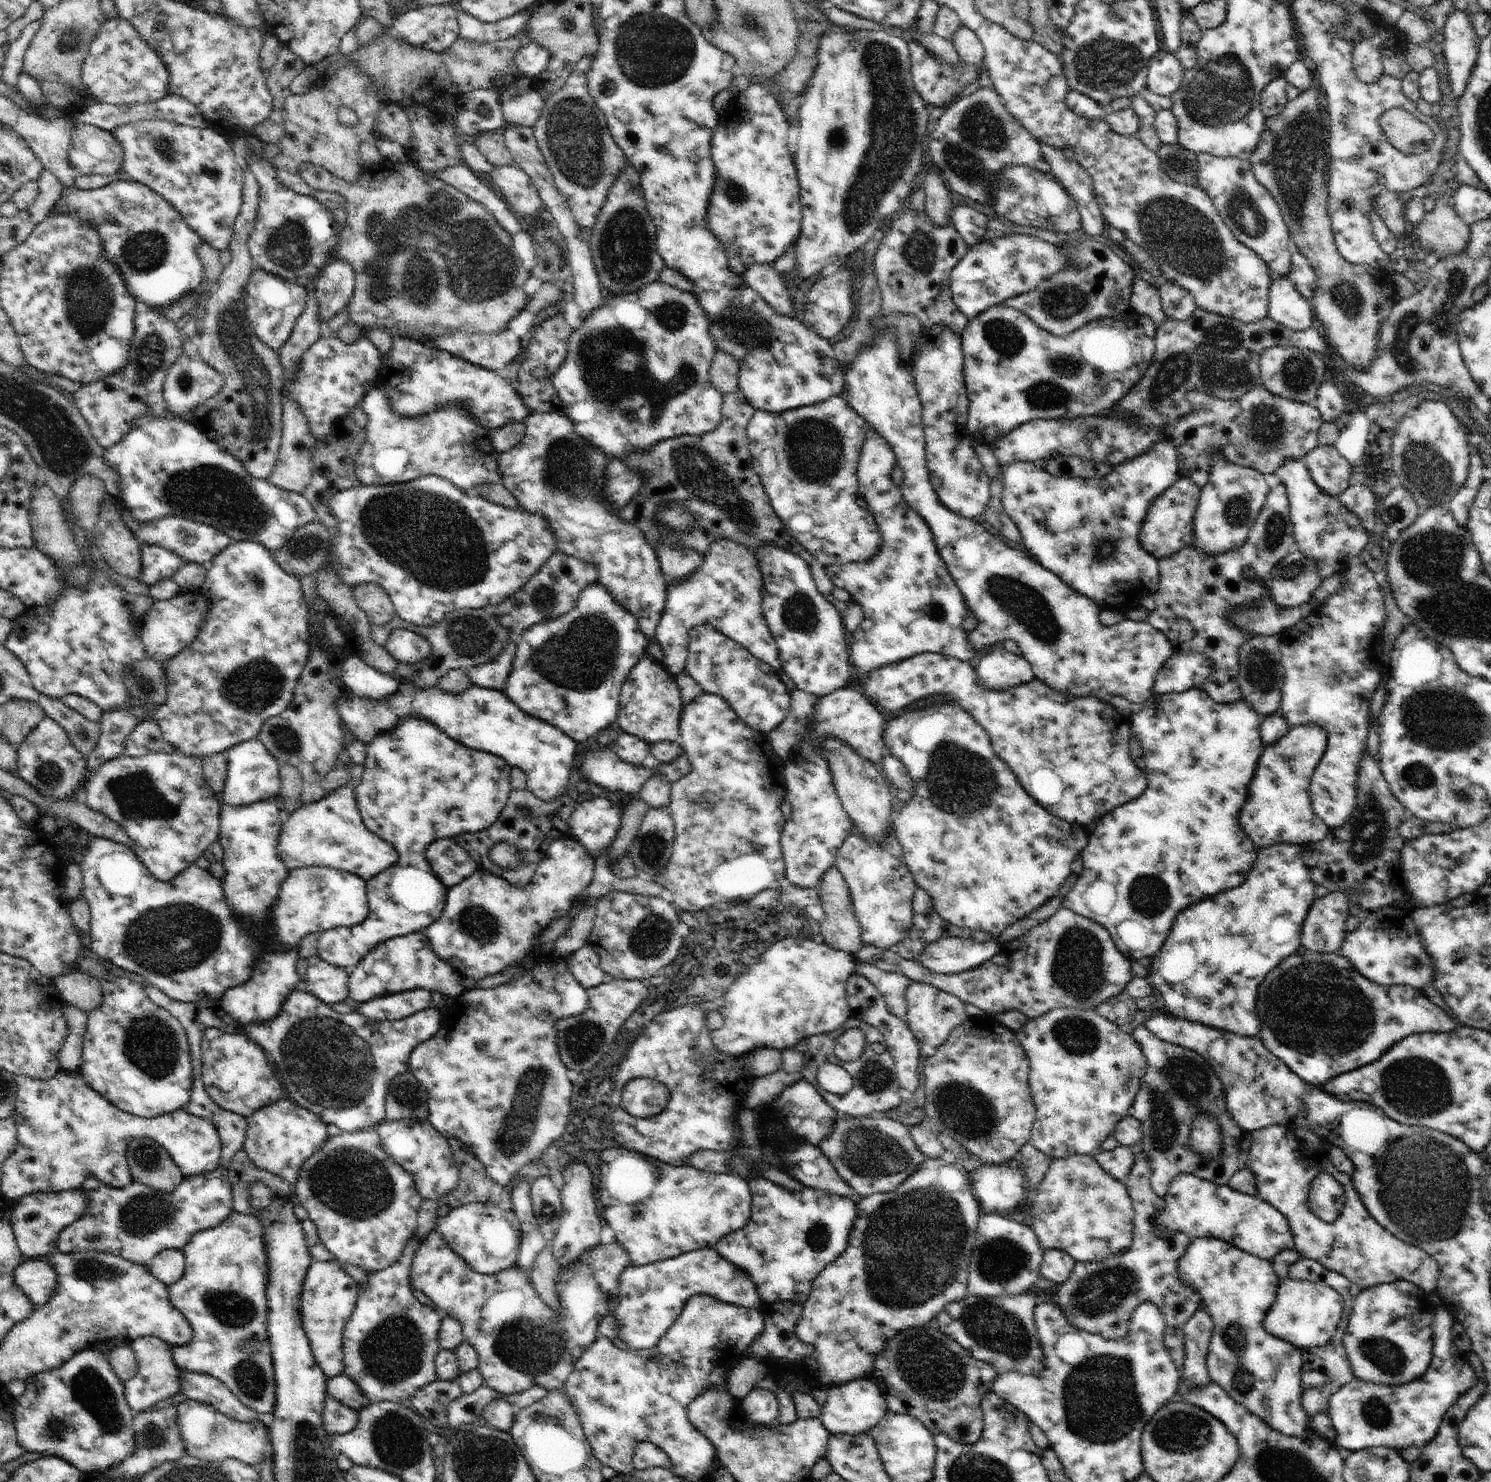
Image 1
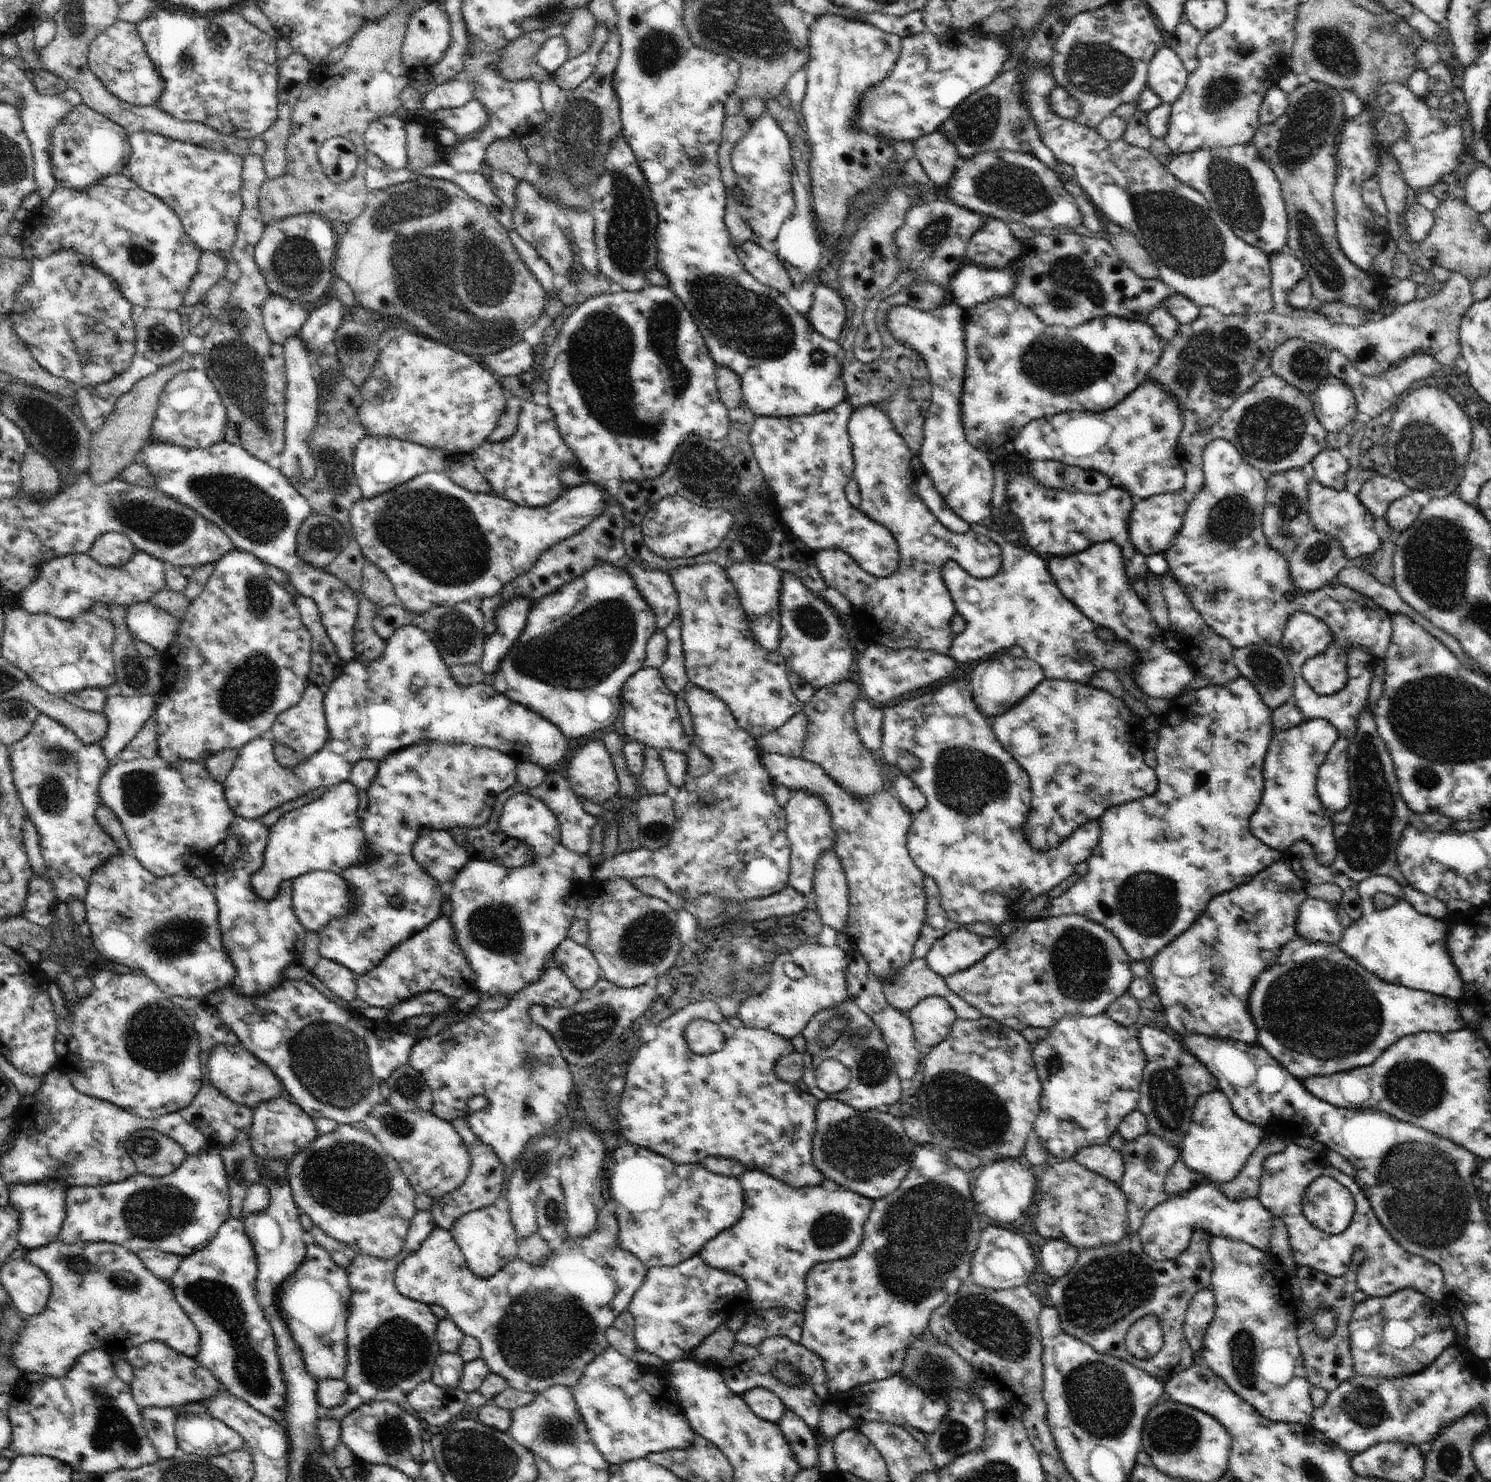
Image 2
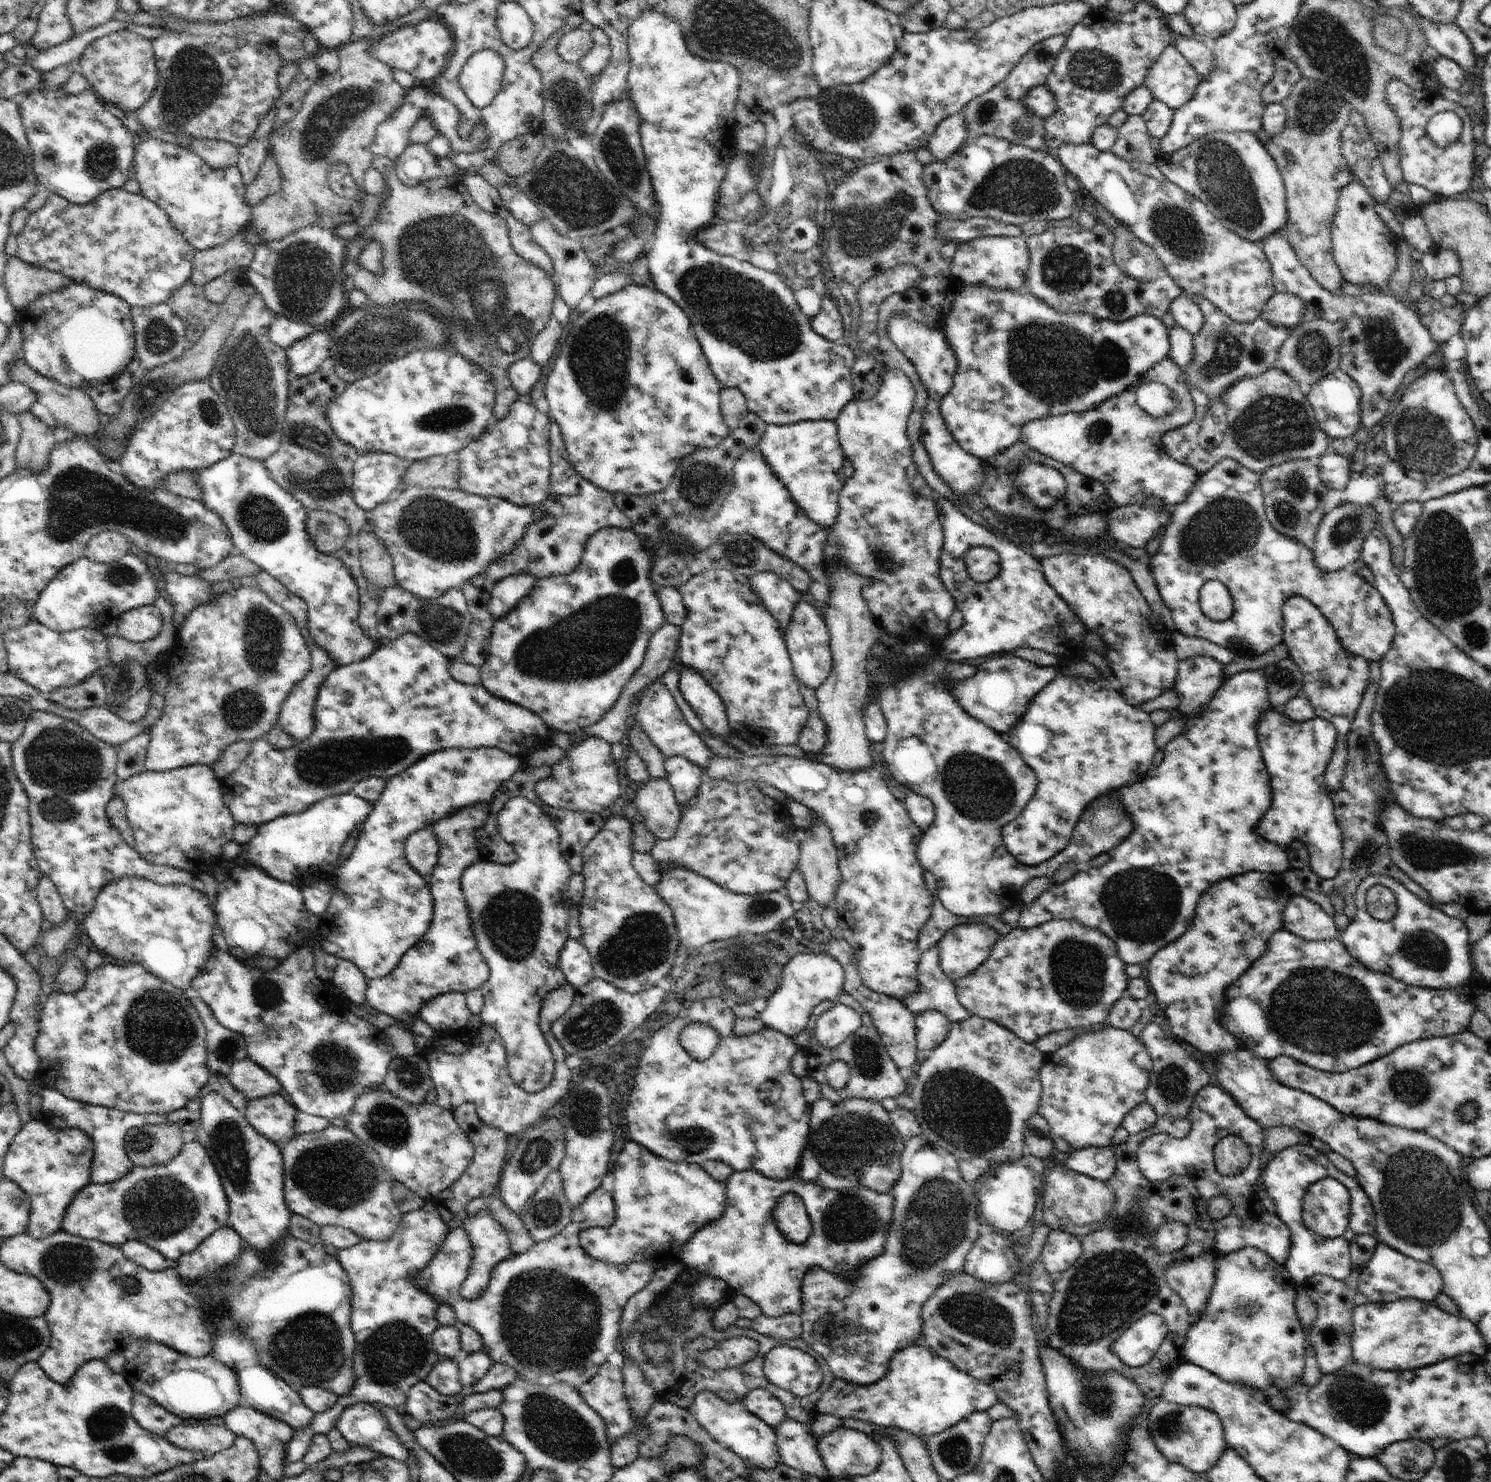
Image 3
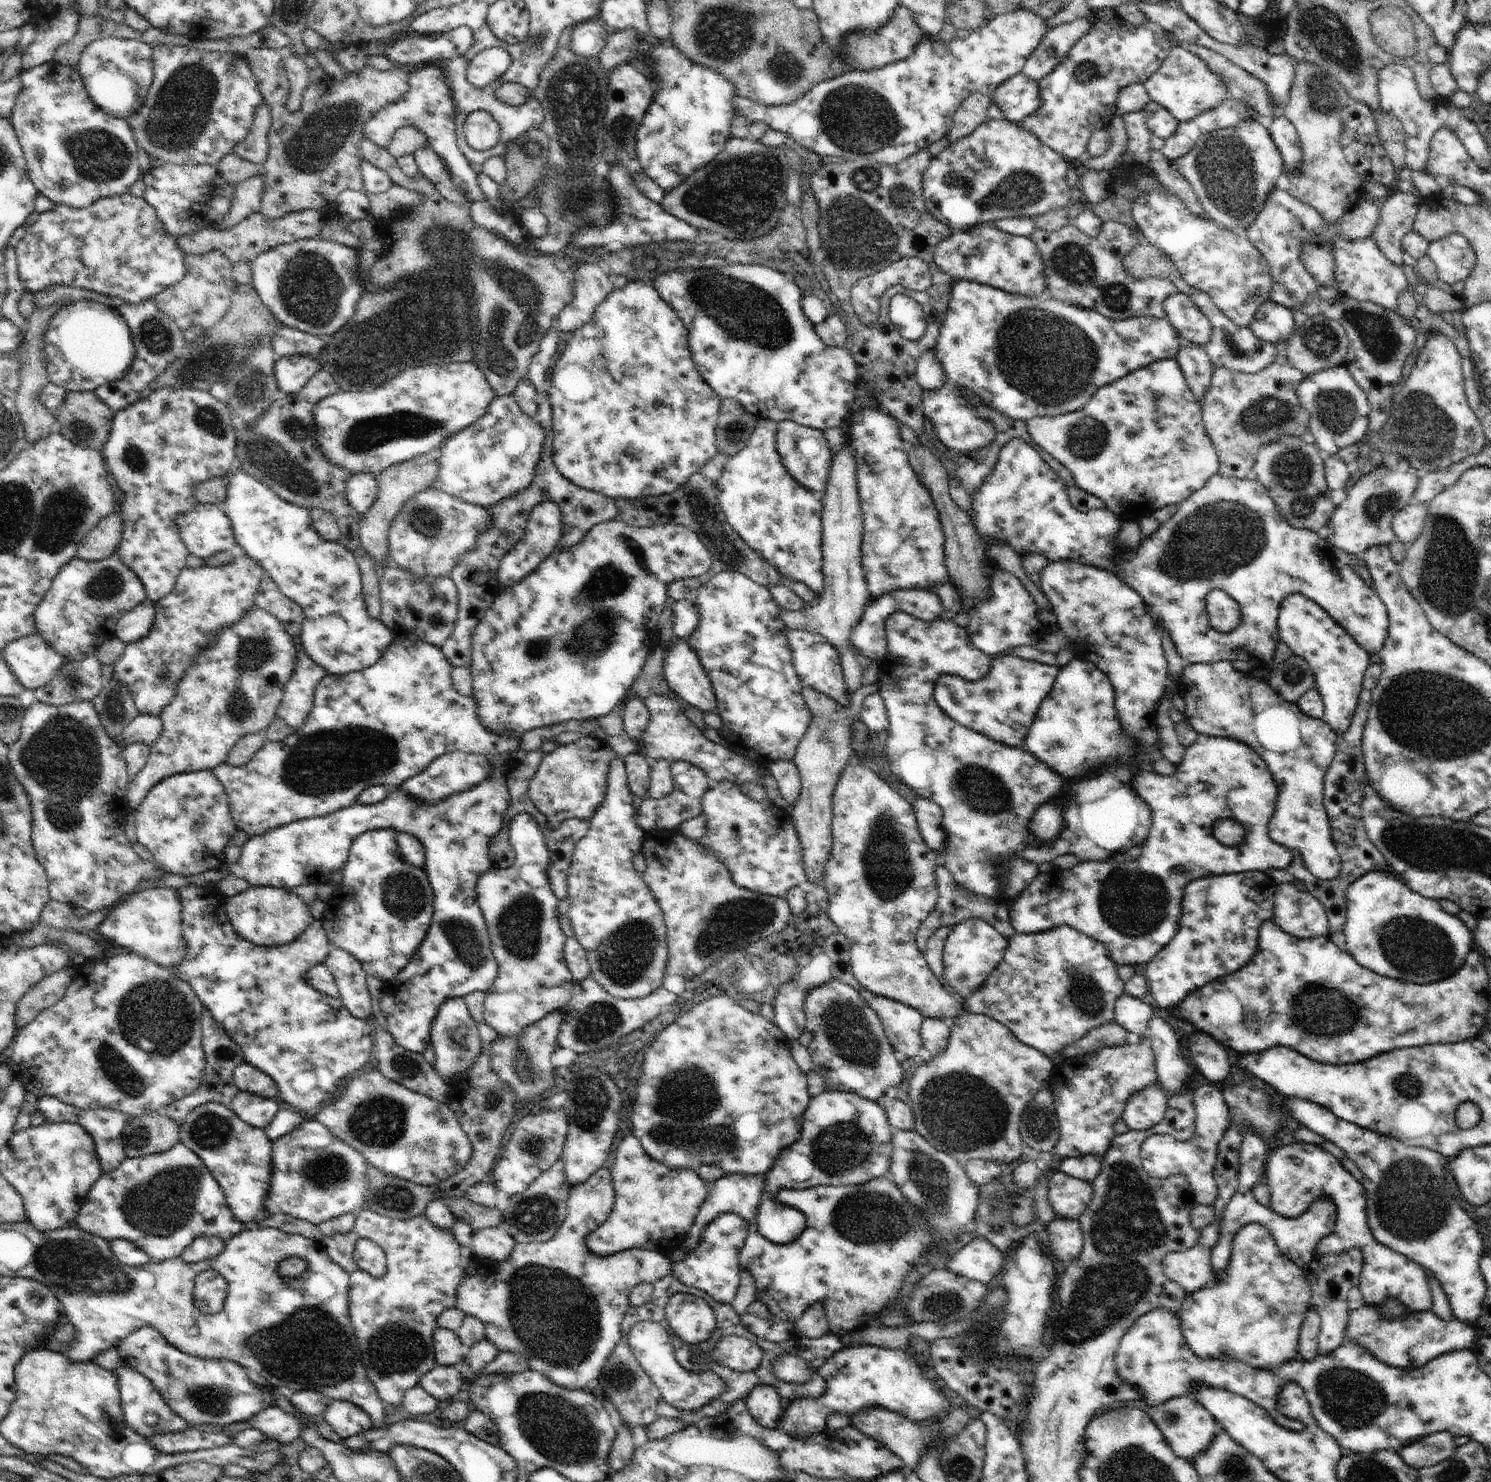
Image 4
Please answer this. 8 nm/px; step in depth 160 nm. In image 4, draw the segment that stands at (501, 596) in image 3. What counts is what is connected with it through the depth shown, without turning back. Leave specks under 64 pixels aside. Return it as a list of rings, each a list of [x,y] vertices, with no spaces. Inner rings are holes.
[[[540,502],[532,516],[528,520],[528,526],[524,530],[524,536],[520,540],[520,544],[516,544],[516,548],[512,548],[508,554],[502,558],[497,575],[497,587],[499,591],[504,588],[512,588],[514,584],[520,584],[520,580],[526,580],[526,576],[534,572],[536,568],[550,556],[553,552],[558,540],[562,538],[562,512],[556,506],[556,502]]]

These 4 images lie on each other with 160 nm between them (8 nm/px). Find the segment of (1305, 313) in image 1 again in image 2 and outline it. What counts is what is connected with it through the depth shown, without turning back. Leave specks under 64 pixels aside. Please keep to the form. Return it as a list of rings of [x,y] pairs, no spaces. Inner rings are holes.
[[[1277,252],[1269,255],[1271,264],[1271,291],[1274,309],[1283,315],[1296,315],[1298,309],[1293,309],[1286,297],[1307,274],[1305,266],[1294,255],[1288,252]]]

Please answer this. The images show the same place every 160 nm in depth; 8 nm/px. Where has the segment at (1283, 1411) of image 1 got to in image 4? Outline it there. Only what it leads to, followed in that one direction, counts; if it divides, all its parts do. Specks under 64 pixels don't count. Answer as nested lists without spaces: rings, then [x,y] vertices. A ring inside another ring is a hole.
[[[1262,1224],[1244,1226],[1236,1238],[1226,1269],[1212,1287],[1187,1294],[1180,1312],[1182,1336],[1200,1360],[1238,1360],[1253,1368],[1274,1370],[1299,1358],[1299,1335],[1306,1312],[1311,1310],[1310,1282],[1302,1267],[1280,1252],[1272,1234]]]

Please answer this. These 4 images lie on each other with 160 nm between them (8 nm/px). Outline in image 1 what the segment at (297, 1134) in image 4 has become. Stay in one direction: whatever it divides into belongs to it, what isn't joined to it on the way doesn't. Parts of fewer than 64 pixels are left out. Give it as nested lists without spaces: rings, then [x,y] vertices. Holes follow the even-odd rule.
[[[374,1128],[362,1129],[358,1131],[343,1131],[340,1135],[329,1137],[324,1146],[318,1150],[310,1159],[304,1162],[304,1166],[300,1168],[300,1176],[296,1180],[296,1184],[293,1188],[294,1201],[304,1207],[310,1215],[309,1220],[316,1226],[316,1232],[320,1242],[323,1246],[334,1256],[335,1260],[344,1268],[348,1266],[356,1266],[366,1274],[374,1274],[374,1272],[380,1272],[390,1266],[396,1264],[402,1256],[402,1252],[406,1250],[408,1242],[414,1238],[417,1231],[417,1219],[420,1210],[420,1206],[423,1202],[423,1197],[418,1193],[415,1188],[412,1176],[399,1166],[383,1149],[381,1141],[378,1136],[378,1132]]]

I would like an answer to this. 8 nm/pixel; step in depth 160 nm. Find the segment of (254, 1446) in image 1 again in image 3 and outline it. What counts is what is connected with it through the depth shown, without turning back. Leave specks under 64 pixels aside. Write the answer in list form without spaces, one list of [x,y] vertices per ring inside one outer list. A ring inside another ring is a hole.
[[[207,1422],[200,1426],[185,1426],[180,1423],[165,1434],[165,1439],[174,1446],[189,1451],[200,1451],[206,1457],[230,1448],[236,1437],[224,1425],[211,1425]]]

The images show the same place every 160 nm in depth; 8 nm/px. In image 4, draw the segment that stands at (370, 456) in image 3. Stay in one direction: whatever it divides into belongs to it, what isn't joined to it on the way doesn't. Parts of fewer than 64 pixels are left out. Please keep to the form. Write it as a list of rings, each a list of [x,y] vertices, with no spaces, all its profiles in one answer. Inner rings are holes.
[[[356,472],[349,476],[346,497],[356,512],[363,516],[376,502],[379,490],[380,484],[376,474]]]

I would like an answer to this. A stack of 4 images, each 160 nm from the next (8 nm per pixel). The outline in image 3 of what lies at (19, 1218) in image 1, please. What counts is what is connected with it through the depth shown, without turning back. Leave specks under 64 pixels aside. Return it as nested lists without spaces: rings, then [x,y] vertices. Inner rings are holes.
[[[32,1119],[24,1123],[12,1139],[3,1162],[3,1174],[13,1180],[28,1195],[30,1214],[26,1234],[43,1239],[61,1229],[66,1209],[80,1189],[91,1183],[91,1162],[93,1161],[93,1140],[82,1130],[70,1127],[52,1127],[44,1121]]]

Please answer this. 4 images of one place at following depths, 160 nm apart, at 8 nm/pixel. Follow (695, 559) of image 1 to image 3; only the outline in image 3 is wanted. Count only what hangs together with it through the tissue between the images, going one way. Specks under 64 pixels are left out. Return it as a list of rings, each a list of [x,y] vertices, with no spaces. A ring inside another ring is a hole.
[[[726,569],[709,570],[695,574],[678,591],[682,595],[687,615],[680,626],[677,658],[684,666],[699,672],[720,695],[727,708],[732,733],[754,746],[797,745],[810,711],[793,671],[785,634],[780,632],[777,620],[753,590],[749,578]]]

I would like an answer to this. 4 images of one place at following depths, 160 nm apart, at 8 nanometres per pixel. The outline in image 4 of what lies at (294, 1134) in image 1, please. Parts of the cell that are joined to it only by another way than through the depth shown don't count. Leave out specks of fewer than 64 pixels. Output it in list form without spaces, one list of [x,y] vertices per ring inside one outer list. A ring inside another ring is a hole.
[[[242,1091],[234,1096],[229,1108],[245,1124],[260,1129],[266,1128],[272,1118],[280,1112],[278,1103],[274,1100]]]

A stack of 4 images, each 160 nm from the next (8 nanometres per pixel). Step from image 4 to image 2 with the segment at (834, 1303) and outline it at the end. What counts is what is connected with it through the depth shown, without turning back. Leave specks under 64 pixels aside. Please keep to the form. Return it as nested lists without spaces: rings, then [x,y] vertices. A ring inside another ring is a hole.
[[[746,1169],[737,1179],[745,1198],[740,1220],[704,1245],[698,1256],[712,1268],[732,1273],[744,1280],[751,1309],[779,1308],[802,1313],[807,1303],[807,1272],[815,1264],[848,1258],[856,1252],[874,1201],[846,1188],[828,1190],[821,1184],[794,1188],[756,1169]]]

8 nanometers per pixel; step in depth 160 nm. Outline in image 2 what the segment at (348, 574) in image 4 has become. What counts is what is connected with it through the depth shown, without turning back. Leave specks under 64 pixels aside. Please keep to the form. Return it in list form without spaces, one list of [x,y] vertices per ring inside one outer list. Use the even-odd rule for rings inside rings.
[[[149,438],[137,461],[142,462],[157,478],[157,484],[151,487],[152,489],[162,491],[165,495],[172,496],[173,499],[198,511],[205,519],[213,522],[222,532],[225,532],[239,551],[255,554],[264,563],[272,564],[287,574],[288,586],[316,603],[327,635],[337,648],[337,655],[344,663],[355,660],[354,625],[359,598],[345,582],[342,582],[342,579],[336,578],[326,569],[306,562],[299,555],[297,534],[301,524],[312,514],[313,510],[308,500],[278,469],[252,456],[240,445],[226,440],[207,449],[187,449],[168,443],[152,442]]]

